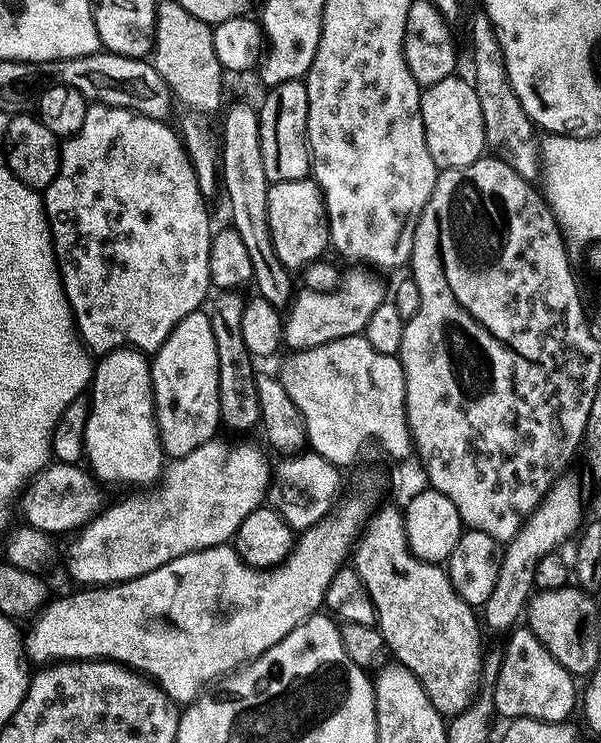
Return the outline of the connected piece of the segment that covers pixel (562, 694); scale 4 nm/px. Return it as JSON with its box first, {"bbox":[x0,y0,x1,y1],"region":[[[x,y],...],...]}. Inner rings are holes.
{"bbox":[493,627,578,724],"region":[[[520,627],[507,637],[508,645],[505,646],[504,656],[500,660],[501,672],[493,694],[495,711],[500,716],[508,716],[507,718],[545,720],[551,724],[567,721],[568,715],[578,708],[577,681],[550,654],[550,650],[546,650],[546,646],[542,646],[531,628]]]}

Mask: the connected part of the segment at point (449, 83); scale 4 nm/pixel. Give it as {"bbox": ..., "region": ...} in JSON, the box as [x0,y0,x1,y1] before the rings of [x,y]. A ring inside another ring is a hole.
{"bbox":[420,74,486,170],"region":[[[453,74],[442,78],[442,82],[429,84],[420,93],[426,146],[430,150],[430,158],[434,158],[440,170],[470,166],[470,162],[479,160],[486,152],[482,106],[478,106],[478,94],[469,81],[467,84],[458,77]]]}

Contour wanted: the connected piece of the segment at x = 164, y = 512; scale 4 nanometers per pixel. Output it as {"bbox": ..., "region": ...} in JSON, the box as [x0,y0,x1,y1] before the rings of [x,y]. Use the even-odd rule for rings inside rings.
{"bbox":[69,438,270,586],"region":[[[213,438],[198,446],[198,450],[173,459],[163,473],[159,488],[152,498],[152,512],[144,512],[142,501],[128,500],[125,504],[112,504],[109,508],[107,505],[101,514],[83,525],[80,540],[70,545],[69,577],[81,584],[107,586],[108,576],[124,576],[133,580],[150,574],[150,570],[158,570],[158,566],[166,566],[166,562],[174,562],[174,558],[228,544],[244,519],[265,503],[264,495],[268,488],[270,492],[270,460],[268,464],[267,458],[250,446],[227,448],[220,438]]]}

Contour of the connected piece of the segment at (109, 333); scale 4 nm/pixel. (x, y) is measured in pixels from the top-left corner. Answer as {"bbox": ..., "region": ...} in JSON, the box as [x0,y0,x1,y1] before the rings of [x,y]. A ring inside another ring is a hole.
{"bbox":[42,103,214,354],"region":[[[89,103],[86,122],[82,130],[67,137],[59,145],[60,169],[57,176],[42,192],[44,213],[48,216],[48,228],[52,232],[52,244],[56,247],[56,265],[60,267],[60,280],[64,283],[64,293],[72,307],[72,319],[76,325],[79,339],[92,354],[112,352],[116,348],[134,348],[138,352],[154,354],[166,342],[170,330],[178,326],[186,314],[197,311],[210,289],[210,246],[214,228],[208,225],[206,198],[200,193],[194,166],[188,157],[181,137],[172,128],[164,125],[163,119],[154,116],[141,116],[131,108],[115,108],[110,104]]]}

